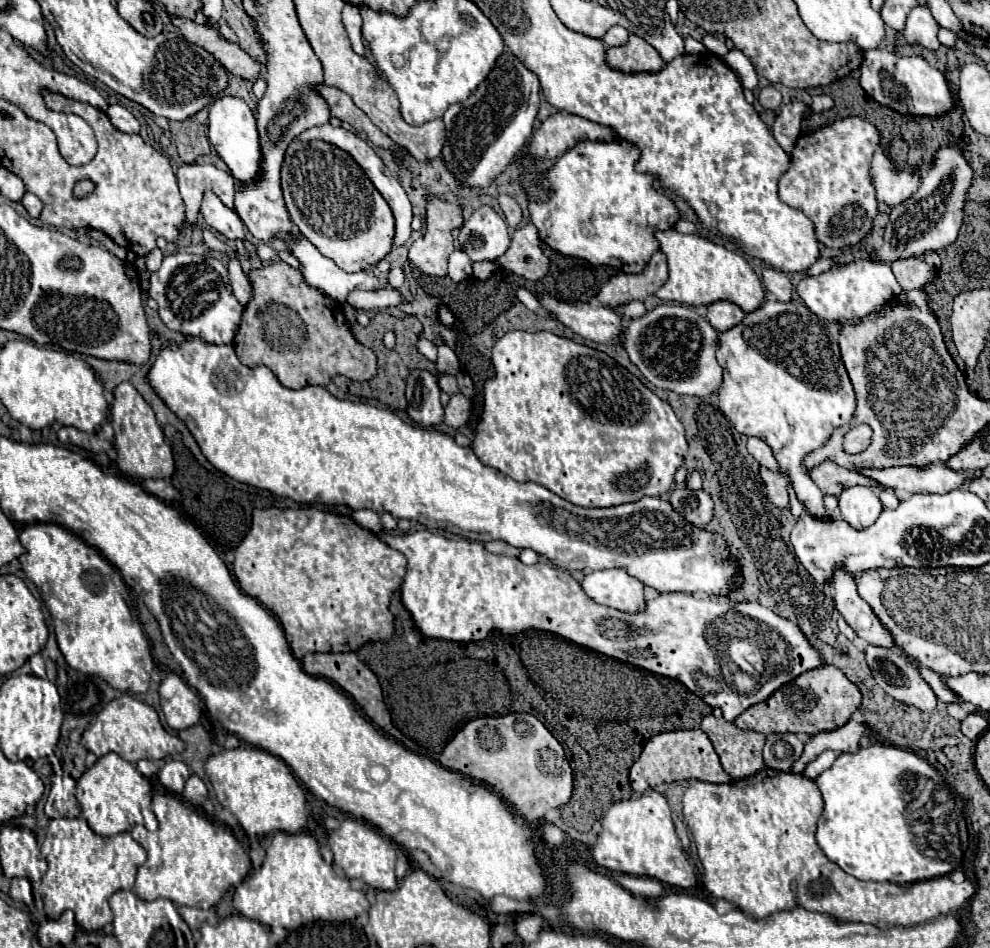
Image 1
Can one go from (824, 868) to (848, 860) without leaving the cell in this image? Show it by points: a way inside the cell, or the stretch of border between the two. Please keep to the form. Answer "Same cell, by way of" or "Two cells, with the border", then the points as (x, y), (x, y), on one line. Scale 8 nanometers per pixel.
Two cells, with the border (817, 842), (830, 861), (836, 863), (838, 867), (841, 867), (846, 873), (853, 875), (856, 879), (867, 881)

